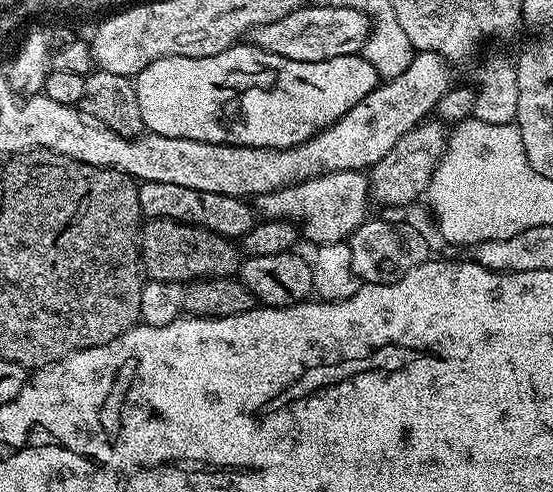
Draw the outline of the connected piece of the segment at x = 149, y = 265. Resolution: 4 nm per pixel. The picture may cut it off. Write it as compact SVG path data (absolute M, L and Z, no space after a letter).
M152 218L142 228L139 260L150 281L200 281L203 277L232 277L240 270L243 254L230 238L182 221Z

